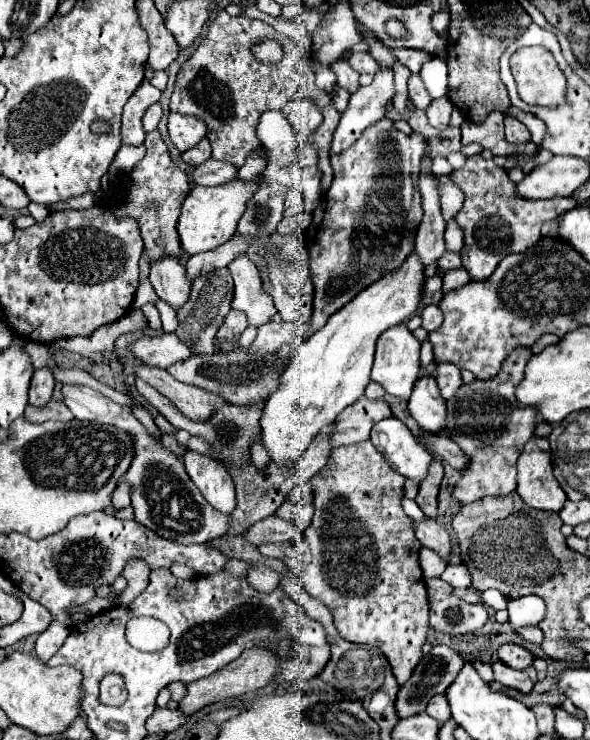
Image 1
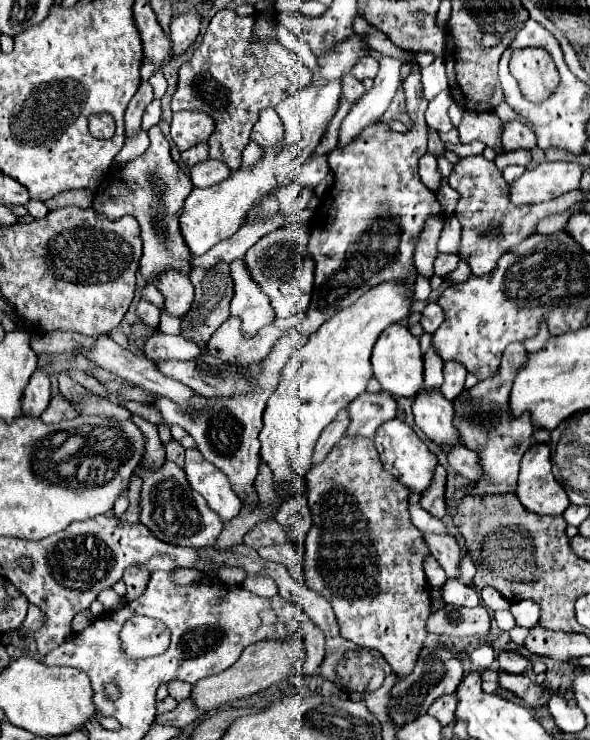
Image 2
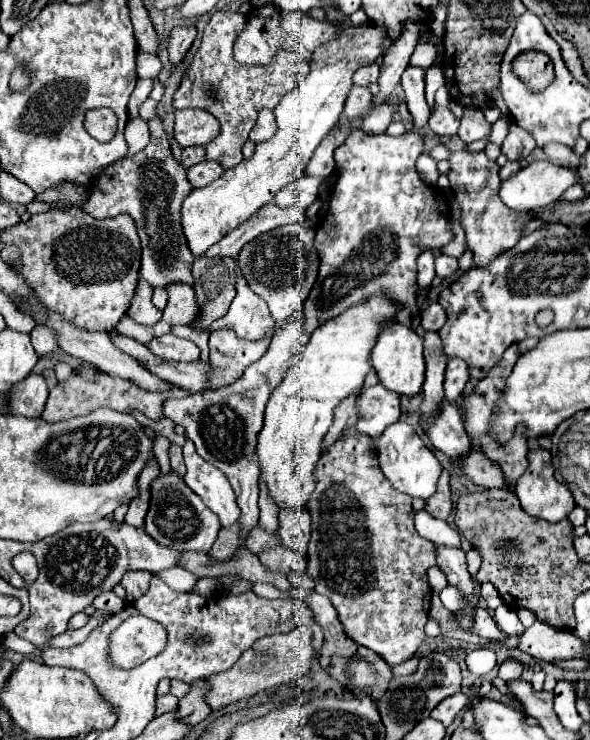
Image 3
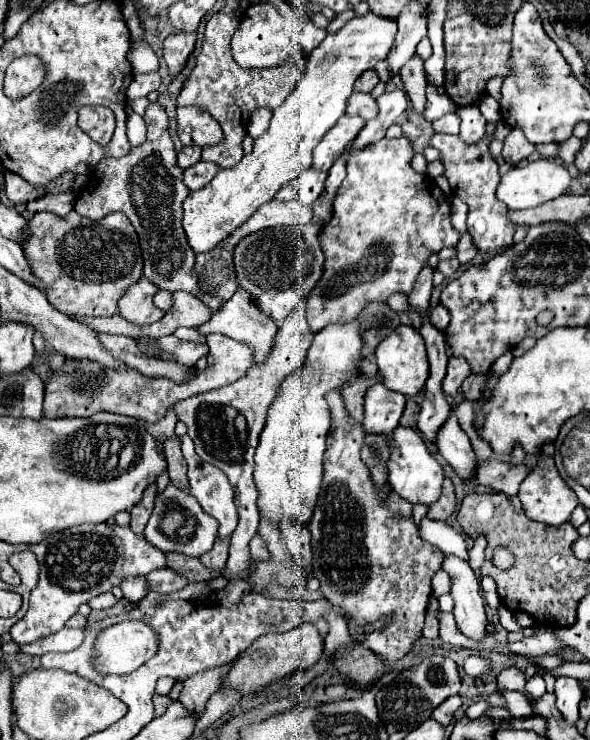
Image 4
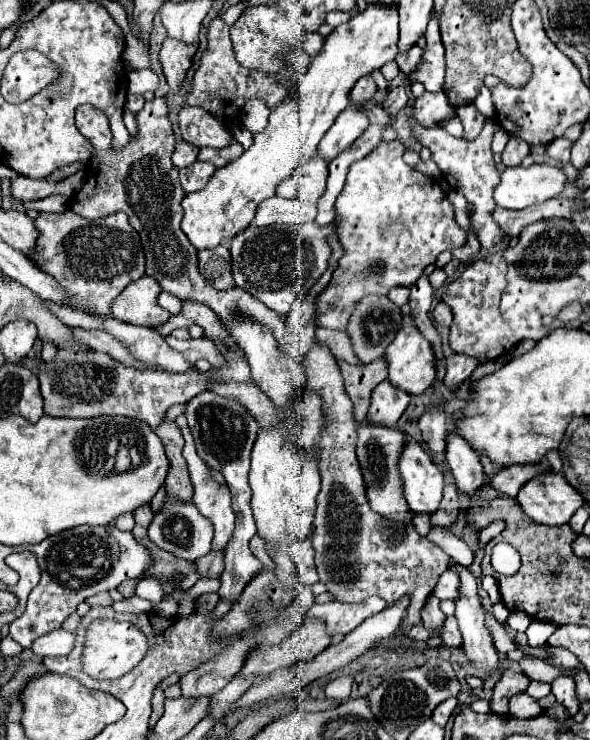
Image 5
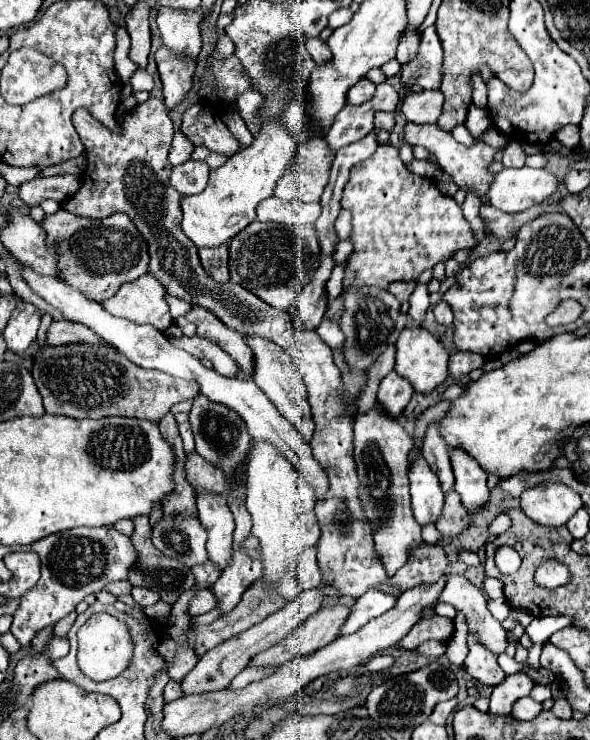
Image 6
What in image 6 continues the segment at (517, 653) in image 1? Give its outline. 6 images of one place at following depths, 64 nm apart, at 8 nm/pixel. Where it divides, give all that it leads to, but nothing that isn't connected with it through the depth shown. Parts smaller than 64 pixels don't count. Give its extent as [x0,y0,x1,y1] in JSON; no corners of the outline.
[490,674,534,716]

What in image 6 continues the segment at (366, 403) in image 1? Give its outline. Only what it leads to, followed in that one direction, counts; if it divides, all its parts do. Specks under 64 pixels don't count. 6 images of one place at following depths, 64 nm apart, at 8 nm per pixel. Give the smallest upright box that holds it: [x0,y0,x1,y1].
[378,370,414,418]

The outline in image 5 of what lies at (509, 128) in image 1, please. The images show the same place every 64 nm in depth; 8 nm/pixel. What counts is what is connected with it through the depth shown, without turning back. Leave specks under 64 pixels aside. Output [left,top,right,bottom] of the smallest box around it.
[502,136,530,166]

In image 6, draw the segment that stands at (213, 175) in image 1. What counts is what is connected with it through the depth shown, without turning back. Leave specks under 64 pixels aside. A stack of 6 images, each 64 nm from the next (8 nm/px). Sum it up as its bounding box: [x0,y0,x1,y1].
[170,160,210,196]

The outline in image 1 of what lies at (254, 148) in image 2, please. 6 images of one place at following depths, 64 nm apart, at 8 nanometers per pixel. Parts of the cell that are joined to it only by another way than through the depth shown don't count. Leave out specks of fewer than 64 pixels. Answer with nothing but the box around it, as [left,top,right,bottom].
[238,150,268,180]

